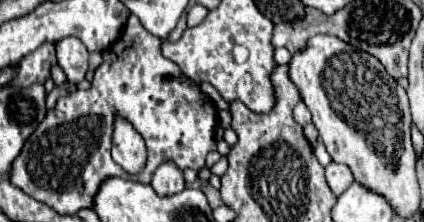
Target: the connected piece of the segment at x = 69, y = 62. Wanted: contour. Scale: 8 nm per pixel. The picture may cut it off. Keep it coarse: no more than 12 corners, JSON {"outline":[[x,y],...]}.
{"outline":[[74,36],[56,44],[58,64],[74,84],[88,72],[86,46]]}

